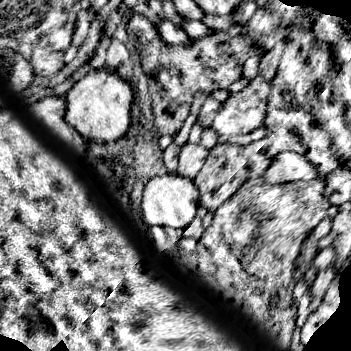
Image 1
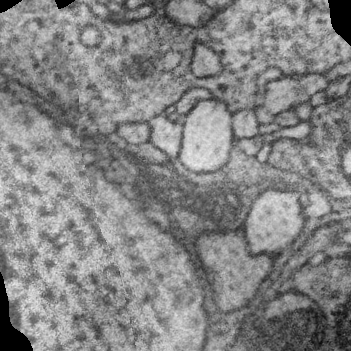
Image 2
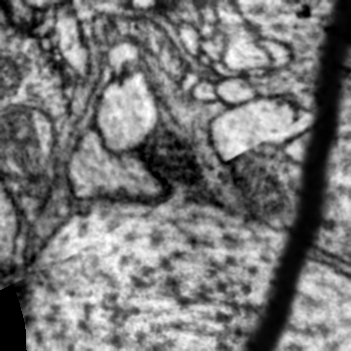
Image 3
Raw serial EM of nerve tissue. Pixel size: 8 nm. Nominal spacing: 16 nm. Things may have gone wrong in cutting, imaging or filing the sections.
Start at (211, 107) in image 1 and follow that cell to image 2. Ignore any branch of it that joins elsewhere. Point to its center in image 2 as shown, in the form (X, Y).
(290, 117)

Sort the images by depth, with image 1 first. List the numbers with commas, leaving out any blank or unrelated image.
1, 2, 3

